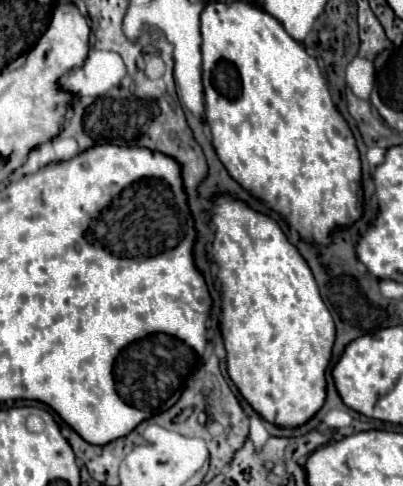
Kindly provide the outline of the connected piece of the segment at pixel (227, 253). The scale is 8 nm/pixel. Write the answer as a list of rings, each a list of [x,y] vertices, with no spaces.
[[[228,196],[216,198],[212,212],[216,240],[212,254],[220,266],[218,282],[222,286],[222,338],[228,356],[228,376],[238,386],[246,402],[270,424],[280,428],[298,428],[306,424],[326,400],[326,368],[332,360],[336,328],[332,316],[320,298],[318,284],[298,250],[286,240],[278,224]]]

